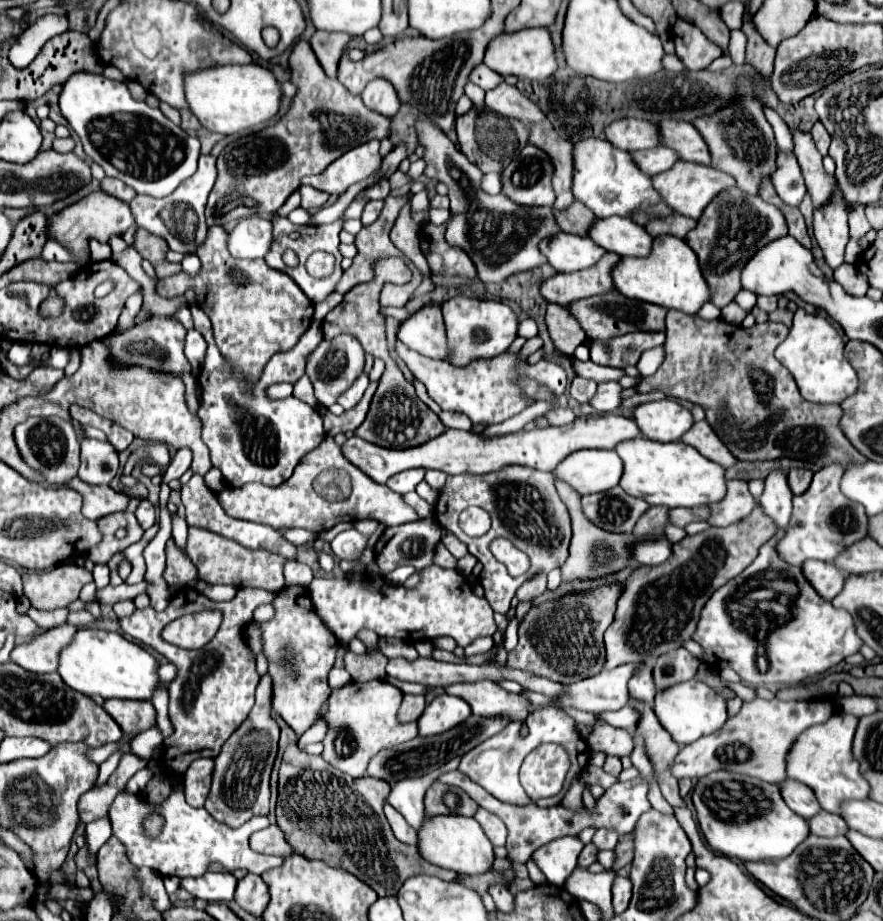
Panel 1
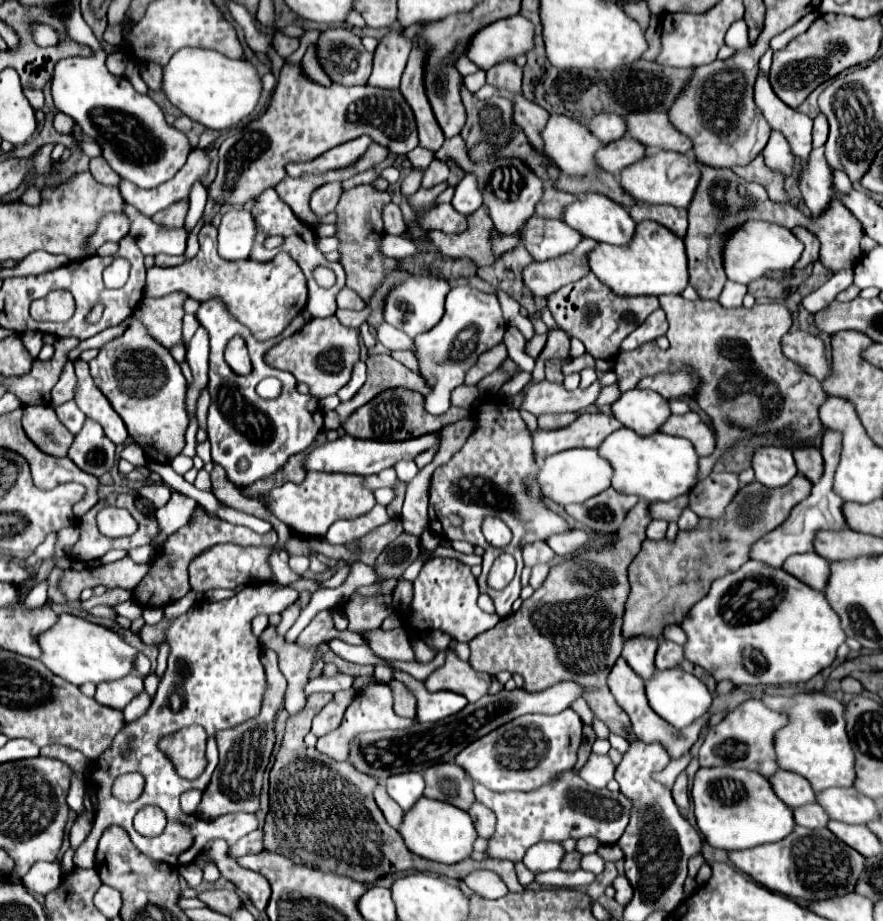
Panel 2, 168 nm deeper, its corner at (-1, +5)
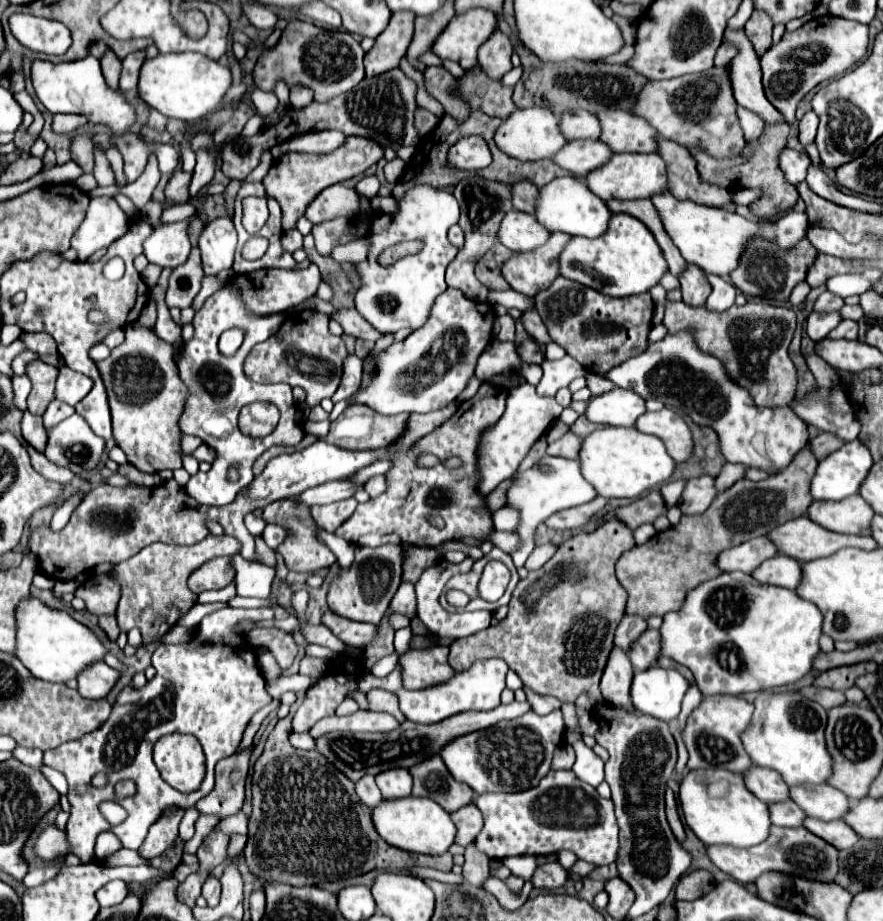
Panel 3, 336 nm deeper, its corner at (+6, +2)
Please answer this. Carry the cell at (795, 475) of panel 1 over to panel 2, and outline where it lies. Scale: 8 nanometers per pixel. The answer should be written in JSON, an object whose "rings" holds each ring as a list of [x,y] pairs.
{"rings":[[[807,446],[807,448],[797,448],[793,452],[795,456],[795,462],[797,462],[797,468],[803,476],[807,476],[813,484],[823,476],[823,468],[825,468],[825,462],[823,462],[823,456],[821,456],[821,448],[817,446]]]}

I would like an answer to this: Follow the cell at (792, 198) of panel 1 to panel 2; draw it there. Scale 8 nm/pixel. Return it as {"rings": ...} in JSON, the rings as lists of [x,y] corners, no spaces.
{"rings":[[[771,130],[769,142],[763,148],[763,156],[765,156],[765,164],[771,166],[773,170],[783,172],[785,176],[791,174],[793,154],[791,154],[791,148],[789,148],[787,140],[783,140],[783,136],[777,130]]]}

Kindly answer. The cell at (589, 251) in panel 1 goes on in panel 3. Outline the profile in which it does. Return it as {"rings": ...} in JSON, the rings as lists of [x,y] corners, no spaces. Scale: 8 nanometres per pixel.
{"rings":[[[510,211],[504,217],[496,239],[514,253],[528,253],[536,247],[542,247],[548,241],[548,235],[550,231],[540,221],[536,221],[534,215]]]}

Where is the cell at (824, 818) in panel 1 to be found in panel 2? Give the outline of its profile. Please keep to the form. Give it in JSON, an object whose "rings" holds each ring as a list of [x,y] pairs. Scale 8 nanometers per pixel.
{"rings":[[[815,802],[793,808],[793,818],[795,818],[795,824],[805,828],[825,828],[829,822],[827,812],[823,812],[823,808]]]}

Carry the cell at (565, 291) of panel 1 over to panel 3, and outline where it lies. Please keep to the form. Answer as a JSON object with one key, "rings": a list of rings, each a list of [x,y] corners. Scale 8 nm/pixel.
{"rings":[[[552,233],[548,243],[530,251],[516,253],[502,265],[502,275],[510,287],[518,293],[534,297],[536,293],[548,289],[558,273],[560,251],[568,245],[572,237],[564,233]]]}

